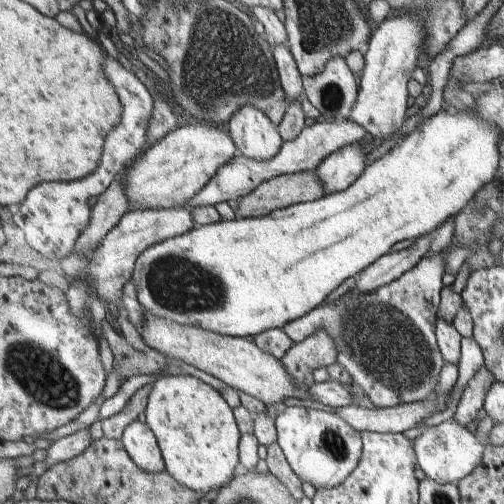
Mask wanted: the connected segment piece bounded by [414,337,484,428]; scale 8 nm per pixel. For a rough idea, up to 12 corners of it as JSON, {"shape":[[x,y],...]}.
{"shape":[[474,338],[461,340],[459,378],[448,408],[415,428],[432,427],[456,414],[470,378],[484,365],[482,348]]}

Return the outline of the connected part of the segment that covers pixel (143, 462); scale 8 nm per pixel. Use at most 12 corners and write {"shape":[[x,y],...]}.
{"shape":[[132,422],[123,442],[146,472],[168,471],[157,435]]}

